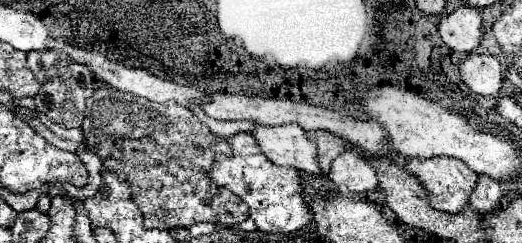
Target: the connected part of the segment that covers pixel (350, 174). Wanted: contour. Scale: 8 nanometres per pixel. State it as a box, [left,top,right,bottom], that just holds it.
[328,154,378,194]

